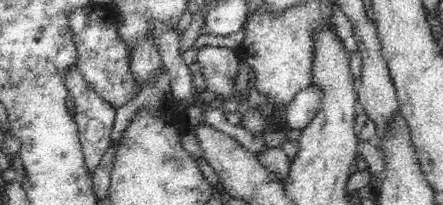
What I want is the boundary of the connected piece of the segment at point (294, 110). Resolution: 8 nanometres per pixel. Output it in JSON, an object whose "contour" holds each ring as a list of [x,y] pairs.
{"contour":[[[312,83],[301,89],[284,109],[288,127],[291,130],[304,130],[318,113],[322,97],[322,90],[312,86]]]}

